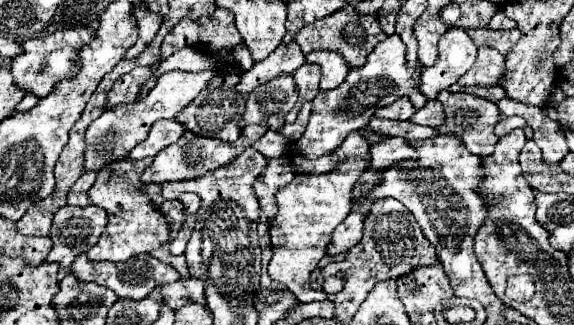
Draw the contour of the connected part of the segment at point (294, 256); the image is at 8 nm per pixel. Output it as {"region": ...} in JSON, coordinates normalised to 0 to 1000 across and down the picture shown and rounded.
{"region":[[[606,489],[592,502],[578,532],[551,538],[551,545],[523,545],[516,538],[505,569],[488,582],[481,600],[484,662],[470,686],[470,735],[474,735],[474,797],[467,815],[467,846],[495,871],[523,932],[563,926],[570,905],[563,892],[547,895],[540,883],[540,840],[551,828],[554,803],[568,785],[578,711],[599,680],[603,655],[613,637],[613,575],[627,551],[627,538],[641,520],[641,489]]]}

